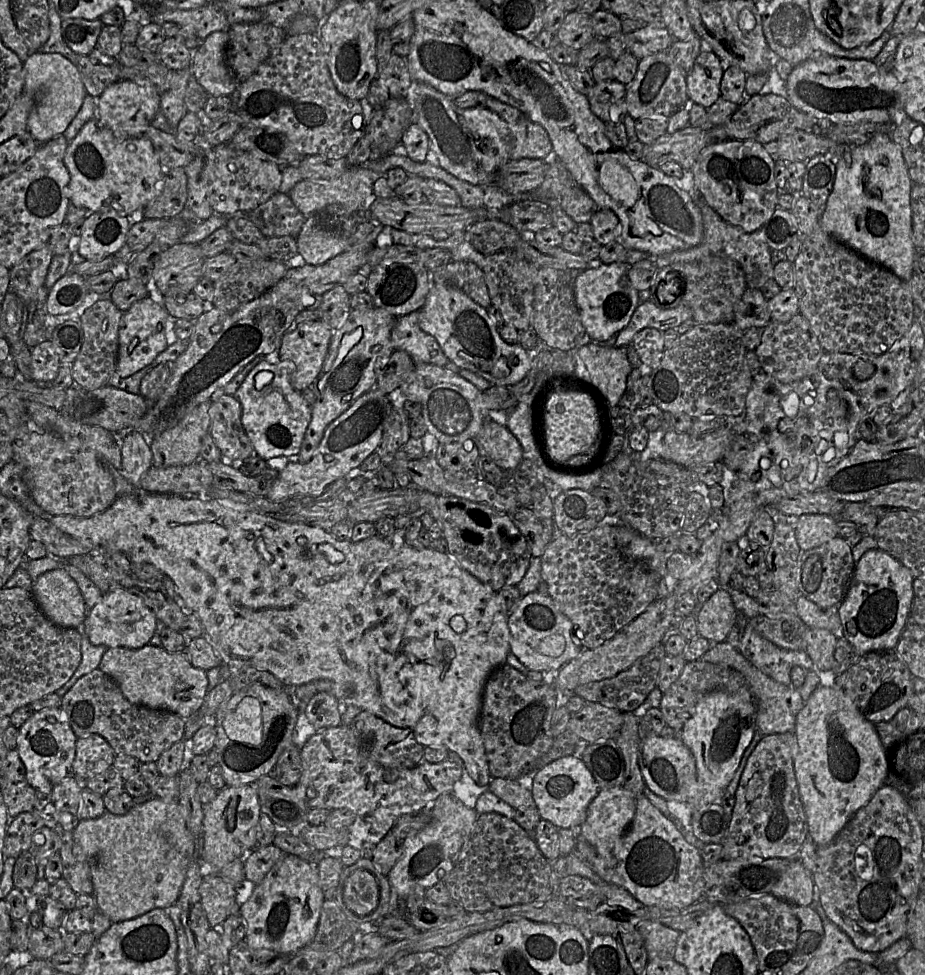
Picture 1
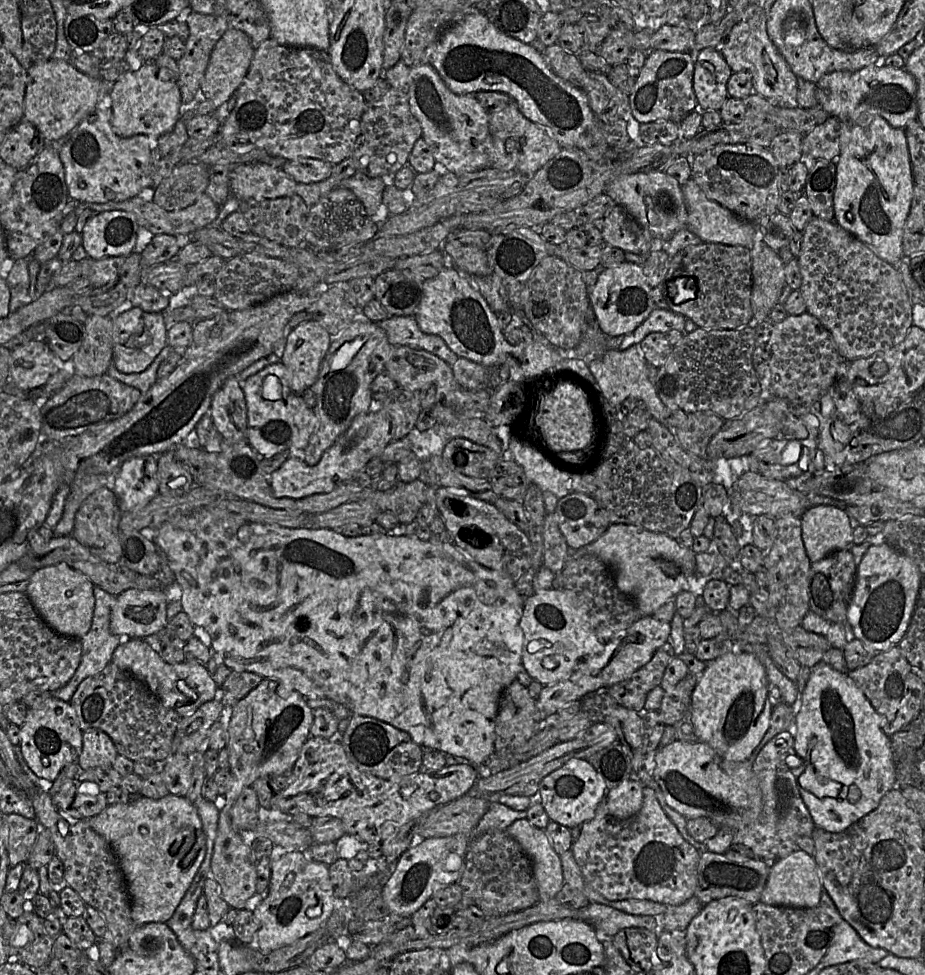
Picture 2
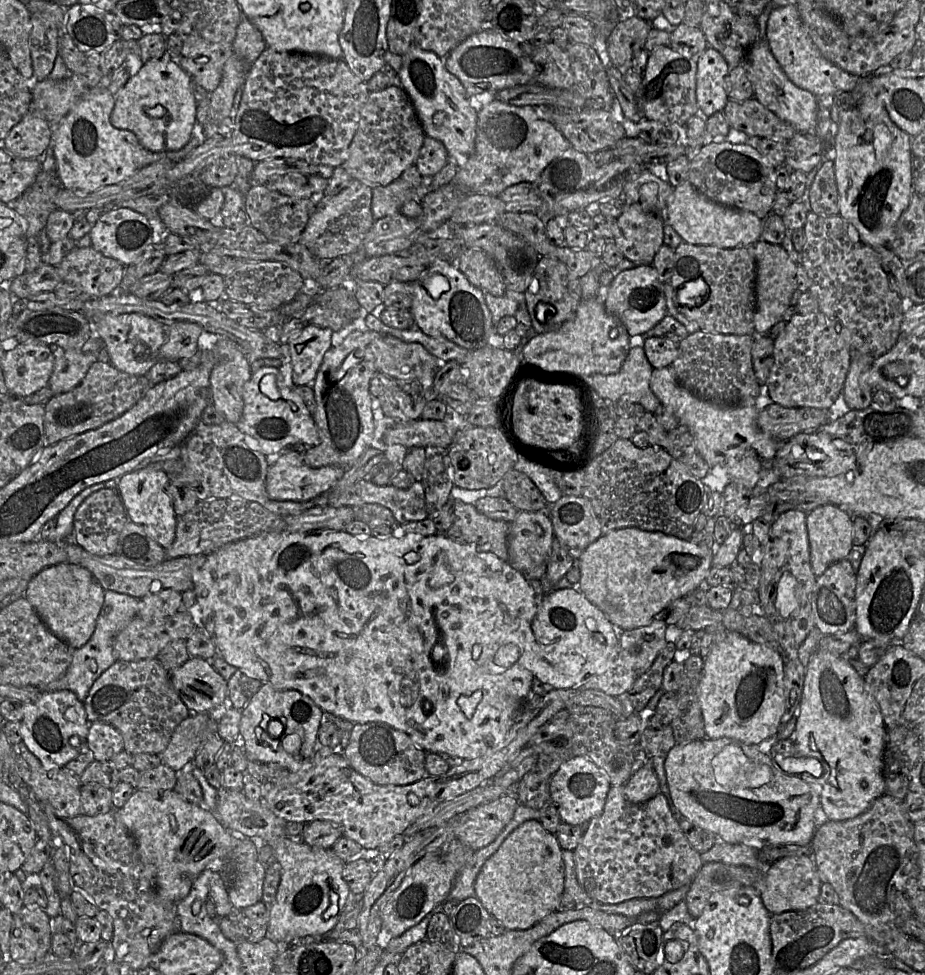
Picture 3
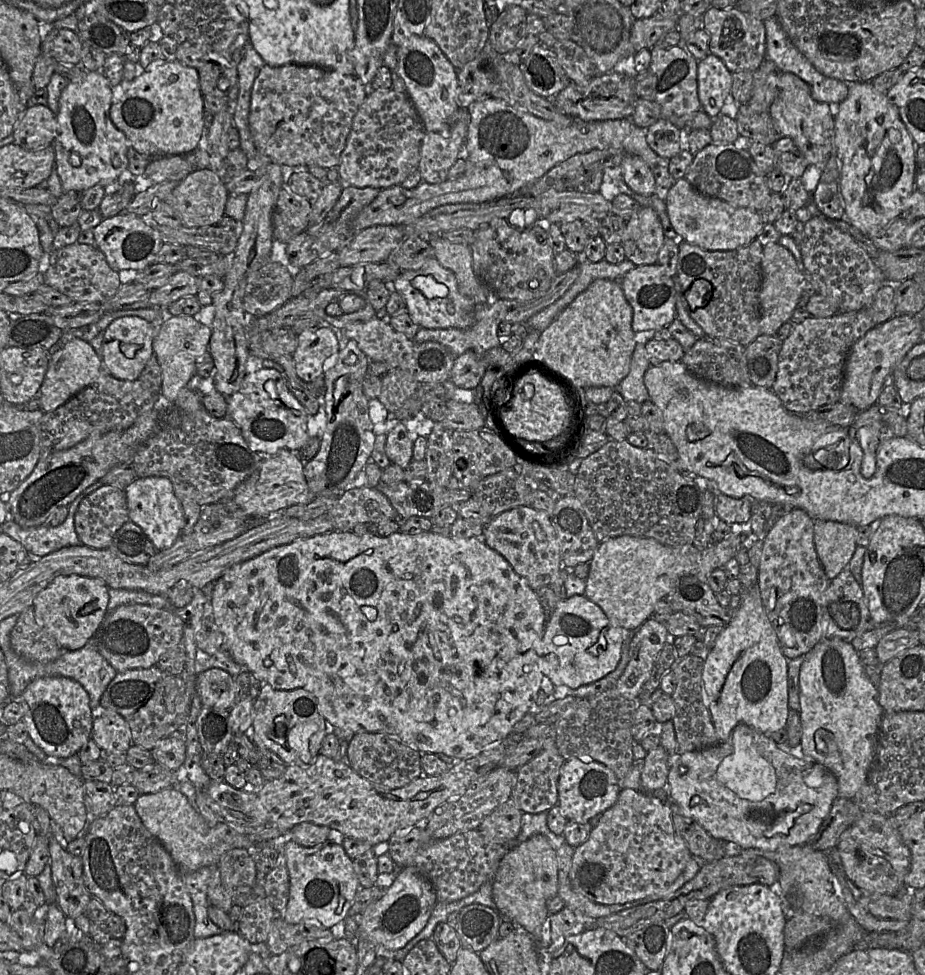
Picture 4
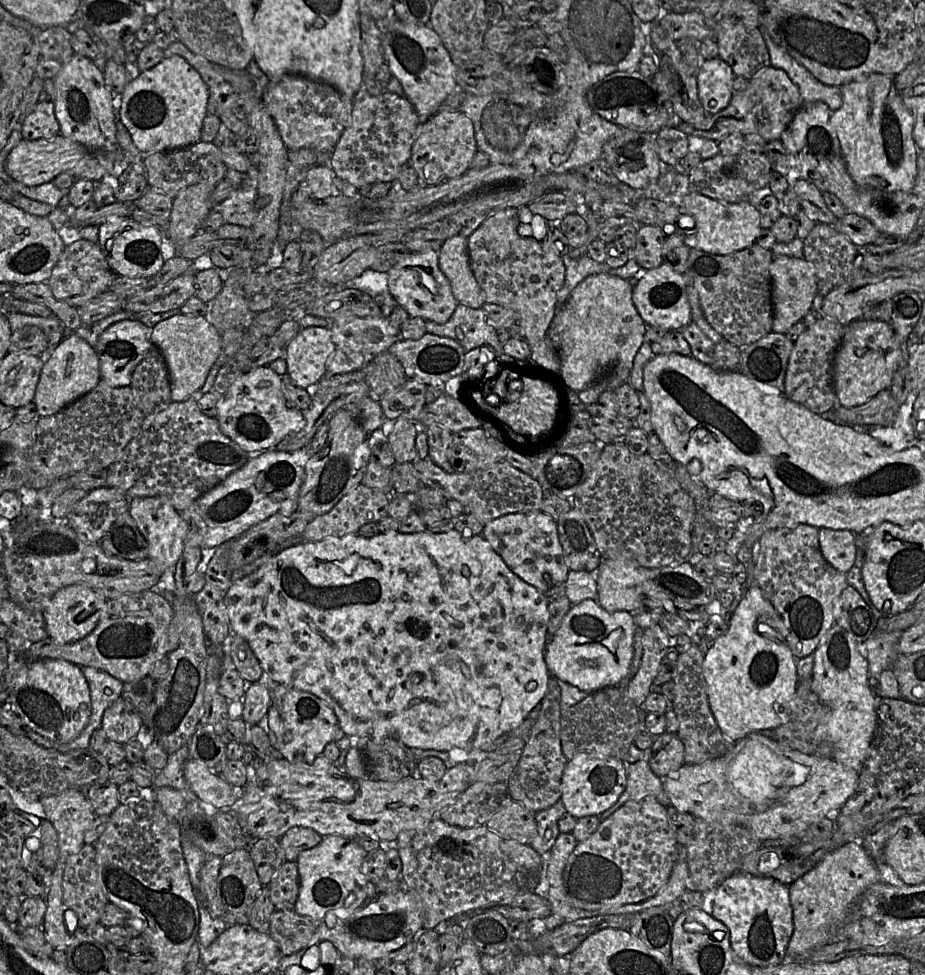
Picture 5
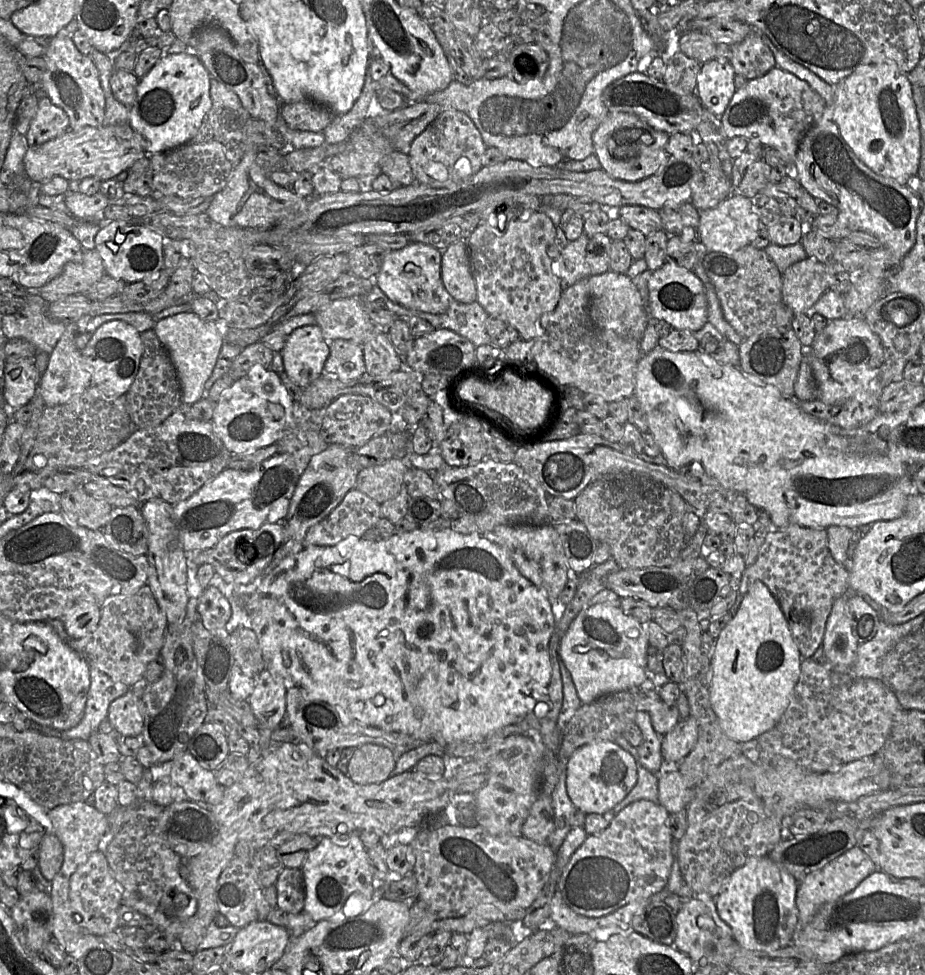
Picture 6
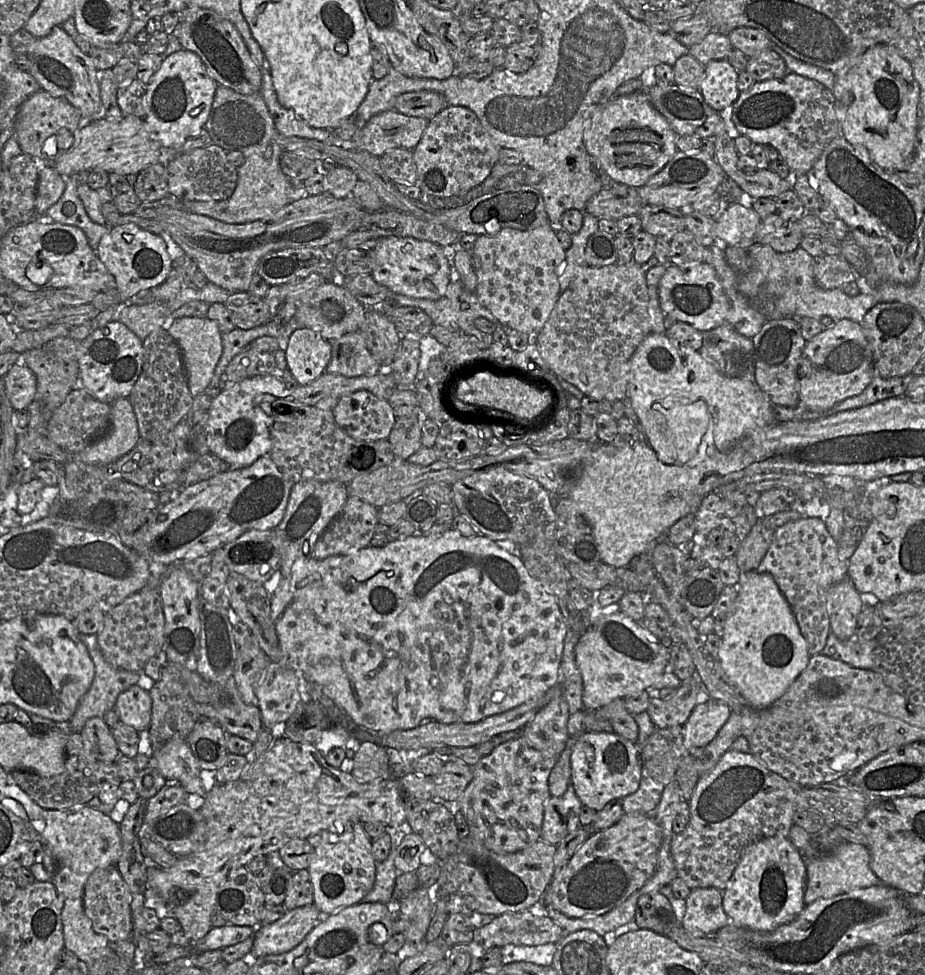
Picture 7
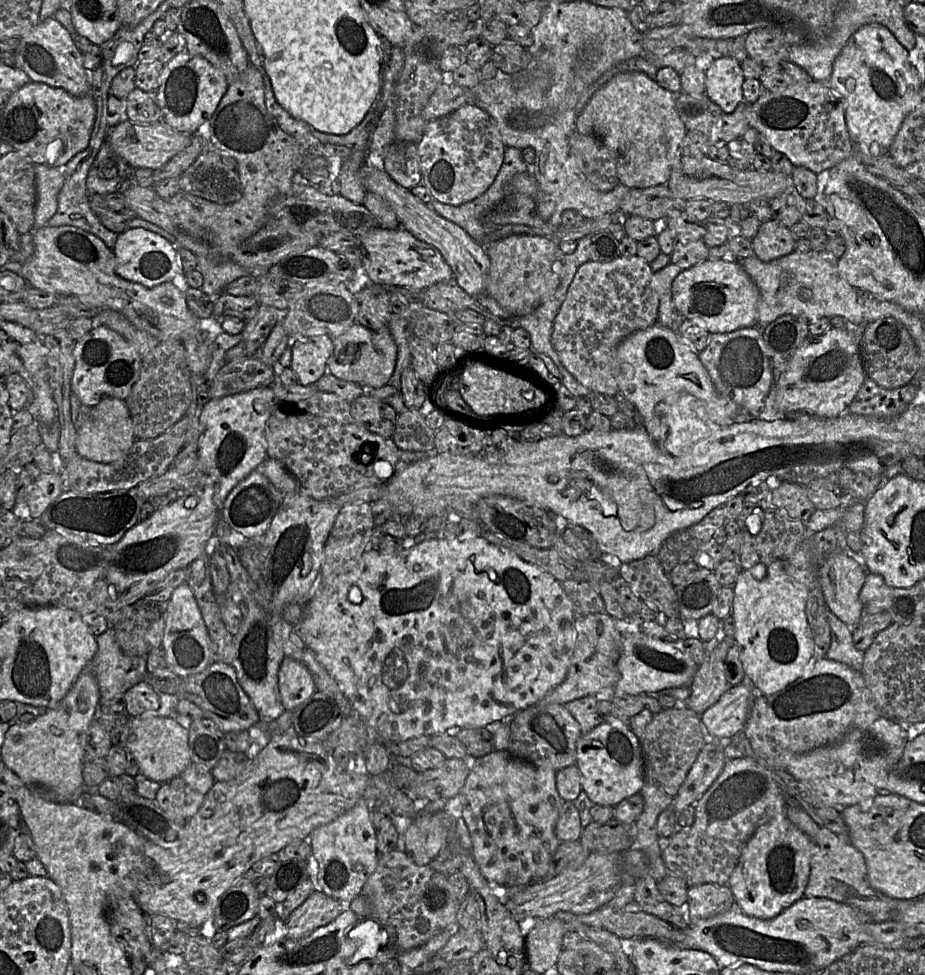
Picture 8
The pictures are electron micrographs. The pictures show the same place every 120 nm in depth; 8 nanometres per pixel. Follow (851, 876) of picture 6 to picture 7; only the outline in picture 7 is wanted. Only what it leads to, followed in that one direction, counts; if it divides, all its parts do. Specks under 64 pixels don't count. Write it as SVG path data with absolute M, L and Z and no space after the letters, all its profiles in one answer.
M842 843L831 855L806 859L806 886L803 899L805 905L842 895L855 889L882 884L871 870L870 860L868 848L853 843Z

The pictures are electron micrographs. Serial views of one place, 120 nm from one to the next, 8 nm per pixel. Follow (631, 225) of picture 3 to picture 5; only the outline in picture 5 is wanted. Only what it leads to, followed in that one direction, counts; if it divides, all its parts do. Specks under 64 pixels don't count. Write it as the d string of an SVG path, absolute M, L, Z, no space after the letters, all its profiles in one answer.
M638 226L636 244L631 250L631 257L642 270L657 268L663 263L662 248L665 239L665 232L658 226Z

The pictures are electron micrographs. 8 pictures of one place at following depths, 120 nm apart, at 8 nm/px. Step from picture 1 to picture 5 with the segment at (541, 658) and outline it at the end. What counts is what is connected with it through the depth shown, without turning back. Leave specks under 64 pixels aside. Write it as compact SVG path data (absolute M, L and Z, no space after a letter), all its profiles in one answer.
M595 600L573 604L552 641L545 648L545 663L551 676L590 694L617 686L629 673L636 625L633 613L608 612Z

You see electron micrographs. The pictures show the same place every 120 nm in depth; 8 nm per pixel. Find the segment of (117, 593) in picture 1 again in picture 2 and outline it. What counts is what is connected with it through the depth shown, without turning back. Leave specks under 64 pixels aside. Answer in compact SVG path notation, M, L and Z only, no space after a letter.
M170 588L165 590L128 589L116 597L111 611L110 631L120 638L145 639L167 625Z

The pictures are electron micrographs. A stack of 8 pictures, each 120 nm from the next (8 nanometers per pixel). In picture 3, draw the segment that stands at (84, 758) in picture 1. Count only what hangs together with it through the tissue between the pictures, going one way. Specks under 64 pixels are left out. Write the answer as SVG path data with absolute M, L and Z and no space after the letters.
M97 721L89 725L87 747L93 752L96 761L108 761L124 750L124 741L114 726Z

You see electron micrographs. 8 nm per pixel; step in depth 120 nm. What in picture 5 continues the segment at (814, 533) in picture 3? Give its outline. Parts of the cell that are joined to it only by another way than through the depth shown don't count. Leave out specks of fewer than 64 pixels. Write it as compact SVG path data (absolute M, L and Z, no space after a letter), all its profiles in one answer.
M820 528L818 539L824 559L837 571L846 574L855 560L854 533L849 530Z

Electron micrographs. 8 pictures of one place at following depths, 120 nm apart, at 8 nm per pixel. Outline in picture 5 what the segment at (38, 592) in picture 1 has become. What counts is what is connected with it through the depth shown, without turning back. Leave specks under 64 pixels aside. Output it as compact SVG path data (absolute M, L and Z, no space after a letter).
M73 584L58 590L42 611L48 637L59 644L76 642L97 626L106 608L107 599L83 584Z

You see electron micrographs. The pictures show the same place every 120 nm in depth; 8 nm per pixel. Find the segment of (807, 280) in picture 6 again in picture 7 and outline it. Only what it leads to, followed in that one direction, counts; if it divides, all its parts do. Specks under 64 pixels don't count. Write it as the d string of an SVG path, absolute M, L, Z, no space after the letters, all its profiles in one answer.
M823 255L815 259L814 278L822 289L842 288L850 282L856 282L859 277L851 264L841 255Z

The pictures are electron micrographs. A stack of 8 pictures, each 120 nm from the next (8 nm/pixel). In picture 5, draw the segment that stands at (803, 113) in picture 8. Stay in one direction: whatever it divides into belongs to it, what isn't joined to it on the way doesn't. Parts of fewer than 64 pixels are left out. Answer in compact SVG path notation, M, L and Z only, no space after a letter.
M768 66L756 72L749 79L746 89L734 92L730 103L718 113L708 114L699 123L680 122L674 128L688 136L698 136L716 142L732 132L740 132L743 135L756 133L768 142L781 138L782 133L790 125L795 113L803 104L799 88L792 82L788 74L782 69Z

